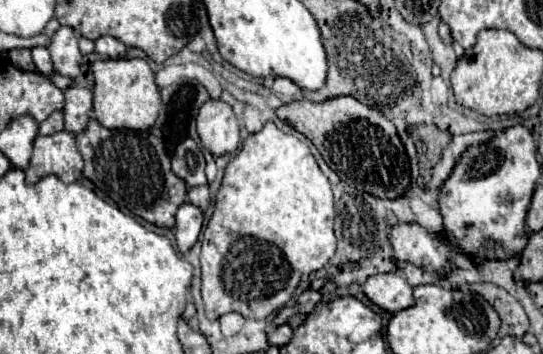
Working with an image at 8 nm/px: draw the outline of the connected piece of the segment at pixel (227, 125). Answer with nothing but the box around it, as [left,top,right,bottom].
[197,100,239,156]

